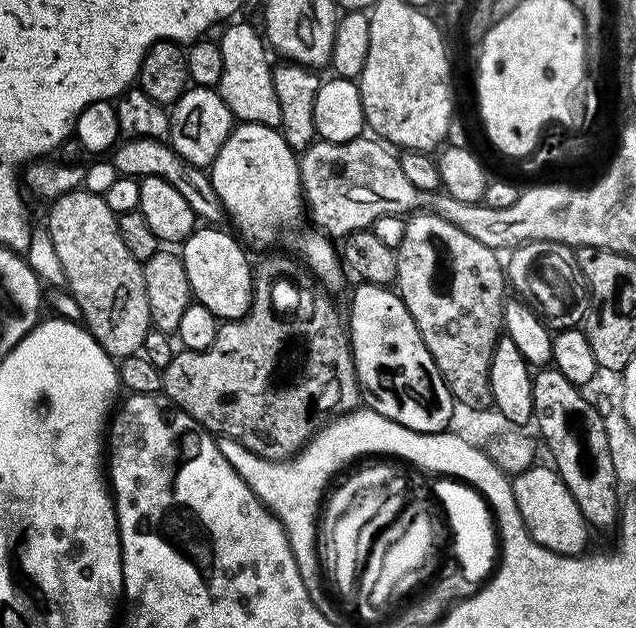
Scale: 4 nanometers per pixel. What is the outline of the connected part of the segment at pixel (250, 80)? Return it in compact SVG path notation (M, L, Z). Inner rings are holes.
M229 22L223 28L224 36L219 36L218 39L222 53L222 77L218 84L220 96L240 123L257 123L279 128L282 114L278 96L274 91L273 64L268 63L270 51L266 40L257 28L255 31L248 23L236 22Z

